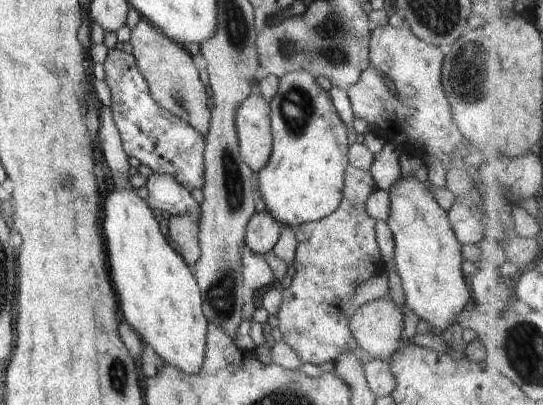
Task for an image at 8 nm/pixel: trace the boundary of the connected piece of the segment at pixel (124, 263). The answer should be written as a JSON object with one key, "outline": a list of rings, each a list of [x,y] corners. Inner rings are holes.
{"outline":[[[116,188],[103,202],[103,236],[107,244],[107,258],[113,288],[119,294],[119,308],[123,318],[165,363],[182,370],[183,373],[197,374],[202,367],[206,351],[208,322],[202,311],[202,300],[196,278],[189,271],[185,259],[173,249],[161,233],[152,208],[134,189]]]}

